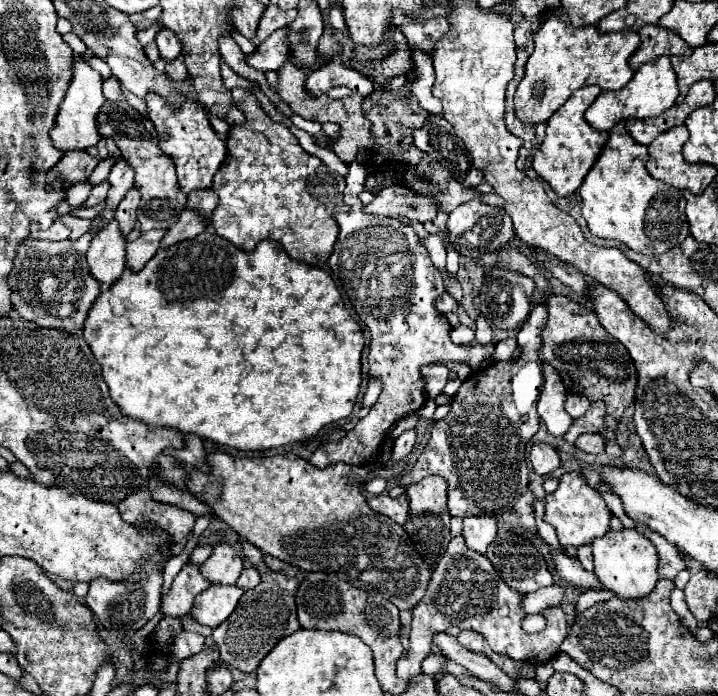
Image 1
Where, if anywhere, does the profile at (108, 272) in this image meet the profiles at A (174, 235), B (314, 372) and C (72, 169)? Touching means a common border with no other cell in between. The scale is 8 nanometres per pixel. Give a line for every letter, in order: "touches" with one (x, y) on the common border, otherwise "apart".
A: apart
B: touches (115, 282)
C: apart

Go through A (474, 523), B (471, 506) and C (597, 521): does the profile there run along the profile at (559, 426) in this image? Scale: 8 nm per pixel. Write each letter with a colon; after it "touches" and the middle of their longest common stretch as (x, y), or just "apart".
A: apart
B: touches (539, 393)
C: apart

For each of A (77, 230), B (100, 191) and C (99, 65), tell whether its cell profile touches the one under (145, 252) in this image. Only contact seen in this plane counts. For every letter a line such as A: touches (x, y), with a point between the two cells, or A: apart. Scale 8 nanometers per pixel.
A: apart
B: apart
C: apart

